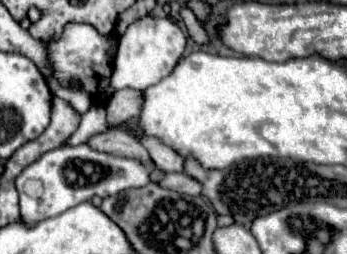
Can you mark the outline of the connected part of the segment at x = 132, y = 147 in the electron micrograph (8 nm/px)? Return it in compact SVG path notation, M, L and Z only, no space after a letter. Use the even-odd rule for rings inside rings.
M109 130L109 132L97 134L89 140L89 146L93 146L95 150L101 150L101 152L107 152L107 154L139 160L141 164L145 164L151 170L151 182L161 182L165 176L165 172L149 156L147 148L123 130Z

